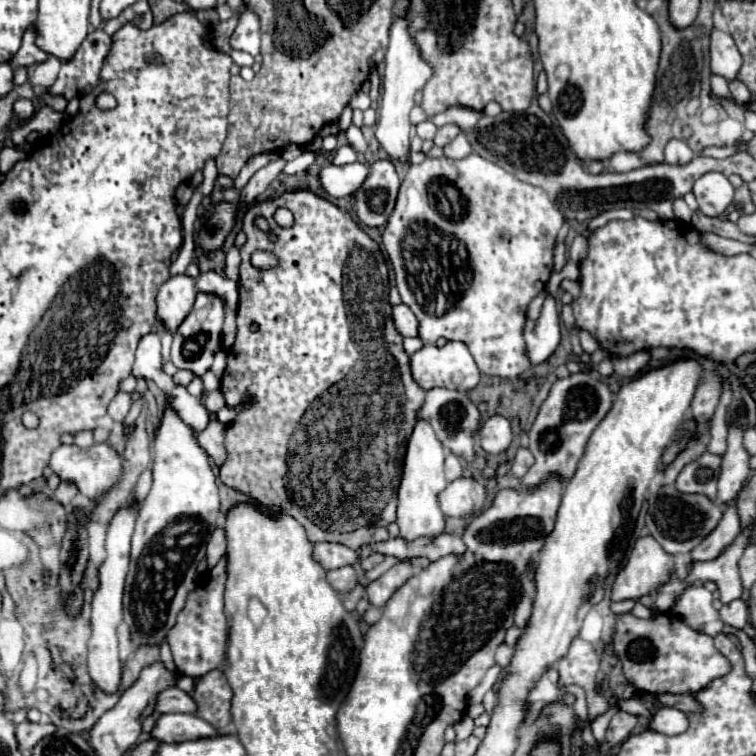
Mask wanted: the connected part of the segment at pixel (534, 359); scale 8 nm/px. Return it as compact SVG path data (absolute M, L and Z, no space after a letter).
M546 291L546 301L542 313L536 321L528 319L524 327L526 349L530 353L530 363L544 363L560 345L560 319L556 299Z

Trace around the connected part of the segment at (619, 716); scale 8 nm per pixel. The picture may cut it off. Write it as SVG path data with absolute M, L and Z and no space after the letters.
M618 711L618 713L612 717L610 725L608 725L608 731L606 731L606 745L608 745L608 747L614 747L614 745L620 745L624 739L628 739L628 735L632 733L636 721L638 721L636 715Z

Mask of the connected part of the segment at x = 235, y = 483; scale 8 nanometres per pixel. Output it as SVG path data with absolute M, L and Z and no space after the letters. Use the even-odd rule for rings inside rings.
M310 191L286 193L280 199L276 199L276 201L270 201L270 203L266 201L266 203L252 205L246 211L246 215L244 215L244 233L246 233L248 241L240 249L240 253L242 253L242 269L240 269L240 281L238 281L238 287L240 287L240 303L238 303L238 317L236 317L238 333L236 333L234 345L228 351L228 365L226 365L226 375L222 375L222 379L220 379L220 391L222 391L224 401L226 401L226 405L230 409L236 407L242 401L242 393L248 393L248 391L254 393L256 405L250 411L240 411L236 415L236 419L226 427L226 453L228 453L228 457L226 457L224 465L220 467L220 479L222 479L222 483L226 487L244 493L246 497L250 497L252 501L264 505L266 509L270 509L274 513L286 511L288 515L292 515L306 529L306 535L308 535L308 539L312 543L316 543L316 541L332 541L332 543L342 543L346 547L350 547L350 549L360 549L362 545L370 543L370 537L372 537L376 527L388 527L392 521L396 521L396 493L398 493L400 475L402 475L402 459L404 459L404 451L406 451L406 443L408 443L408 427L412 425L408 411L404 411L404 407L402 407L402 389L406 389L402 377L412 377L410 375L410 365L408 365L410 359L408 359L406 351L400 347L402 345L402 337L394 329L394 321L386 321L386 316L391 317L392 315L391 310L386 313L386 309L388 309L388 269L384 262L384 257L382 257L378 245L350 219L350 215L346 215L336 205L332 205L326 199L316 197ZM280 207L290 209L292 215L294 215L294 225L290 229L284 229L284 227L280 227L274 221L274 213ZM258 215L262 215L270 223L270 229L278 235L276 243L270 243L266 233L262 233L254 225L254 219ZM354 249L358 249L358 253L354 253L354 257L350 257L350 265L346 265L346 309L344 309L342 307L342 267L344 267L342 265L342 251L350 251L352 253ZM254 251L270 251L276 257L278 265L274 269L256 269L252 265L252 261L250 261L250 255ZM252 321L258 323L258 331L256 333L250 331L250 323ZM382 321L386 321L386 329L384 329L386 331L384 333L386 341L382 341ZM358 349L362 349L362 365L358 365L358 369L354 369L354 373L350 373L352 367L358 361Z

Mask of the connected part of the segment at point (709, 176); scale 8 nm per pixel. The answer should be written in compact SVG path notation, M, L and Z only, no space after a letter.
M706 173L694 183L694 195L698 199L700 211L718 217L734 197L734 187L730 185L728 177L722 173Z

